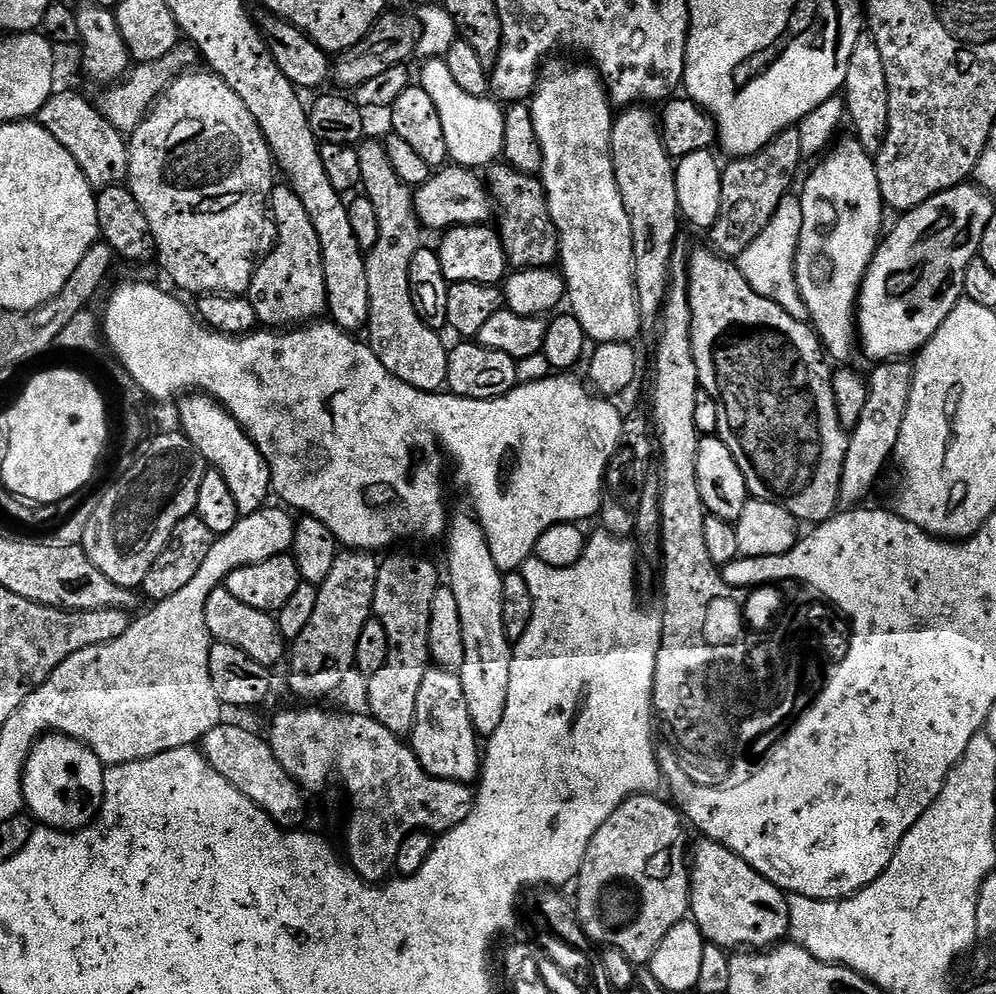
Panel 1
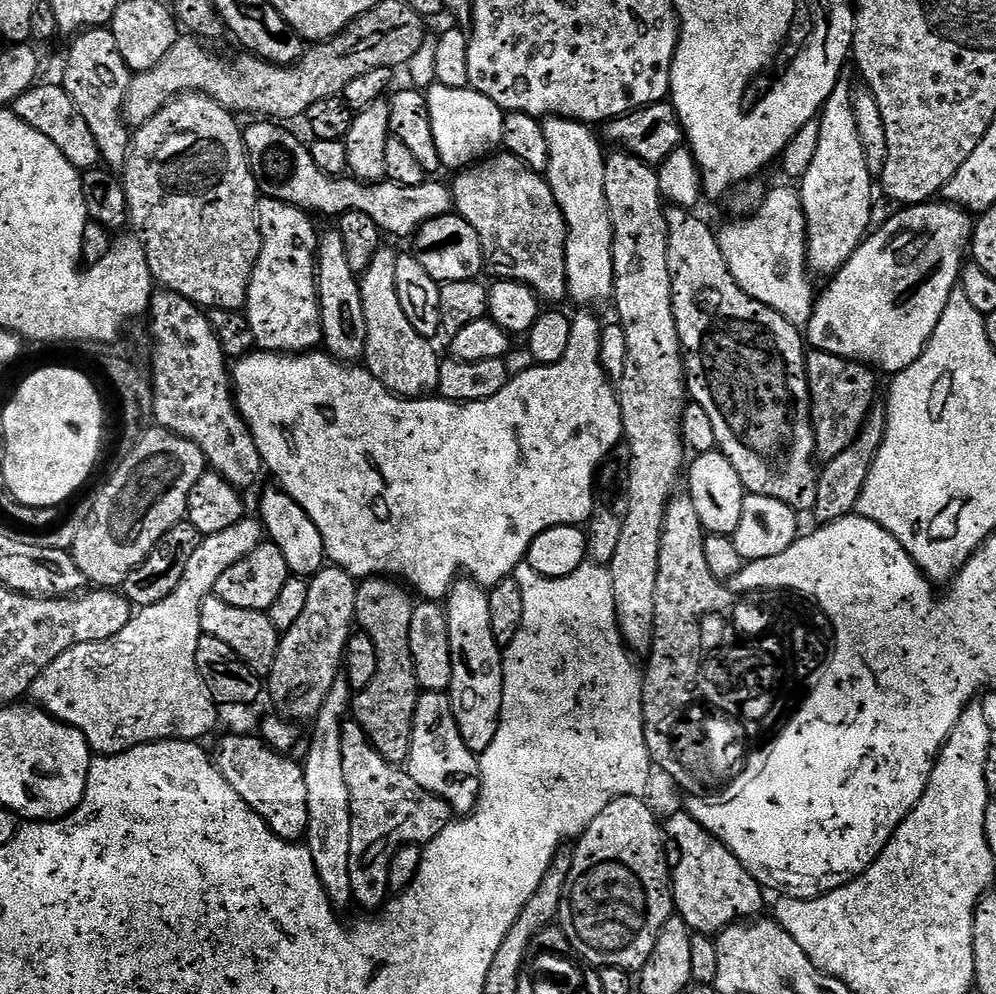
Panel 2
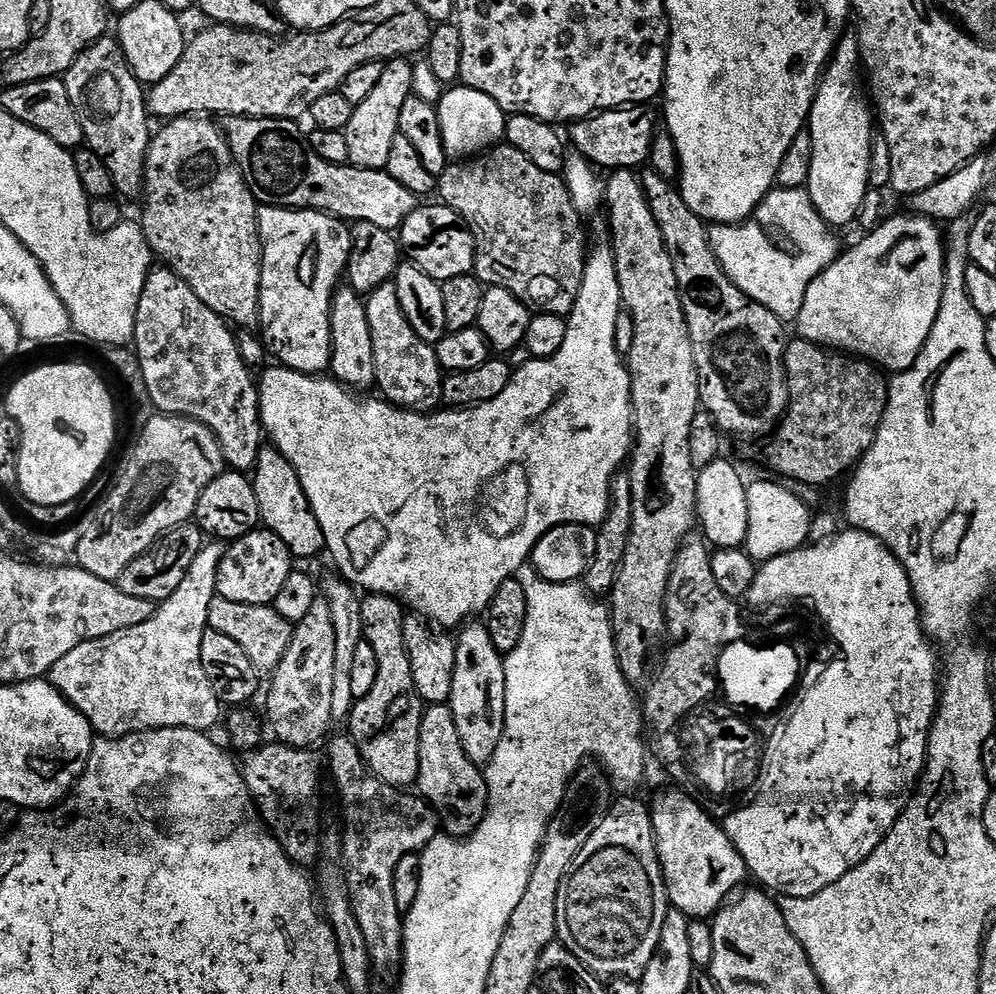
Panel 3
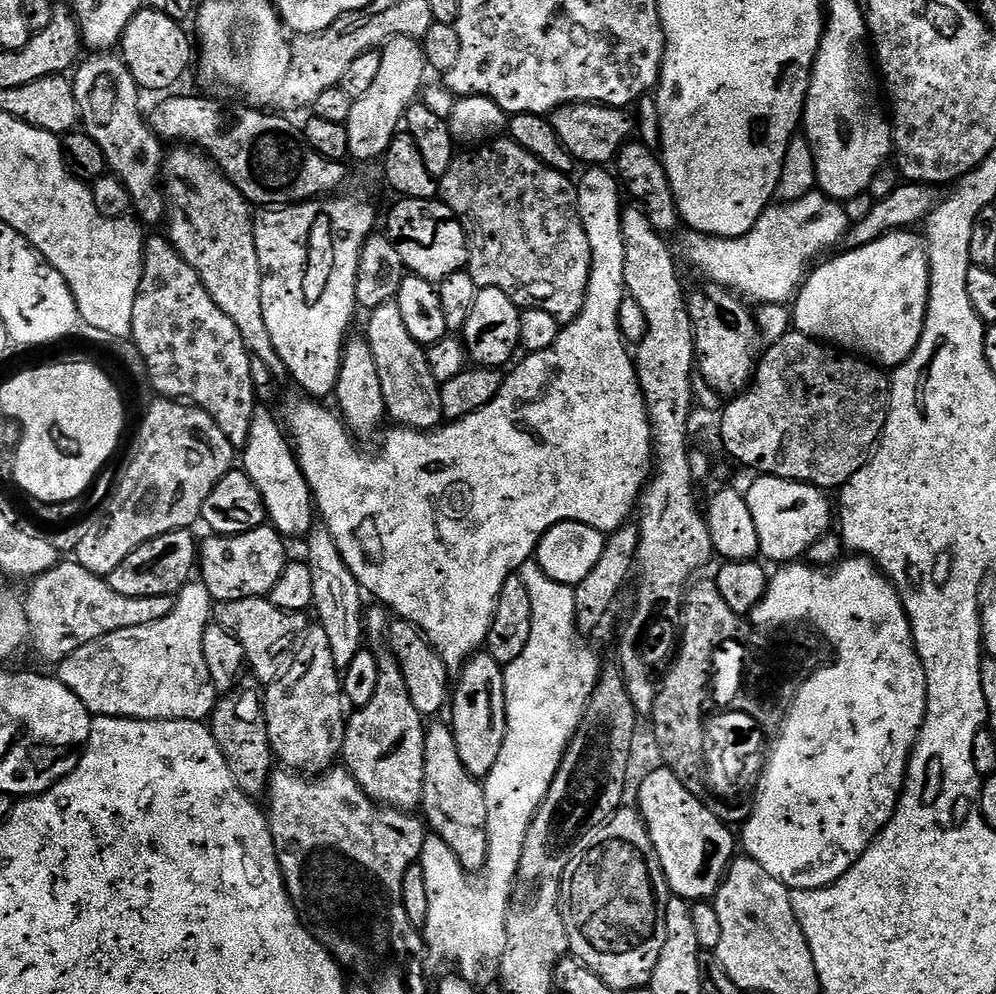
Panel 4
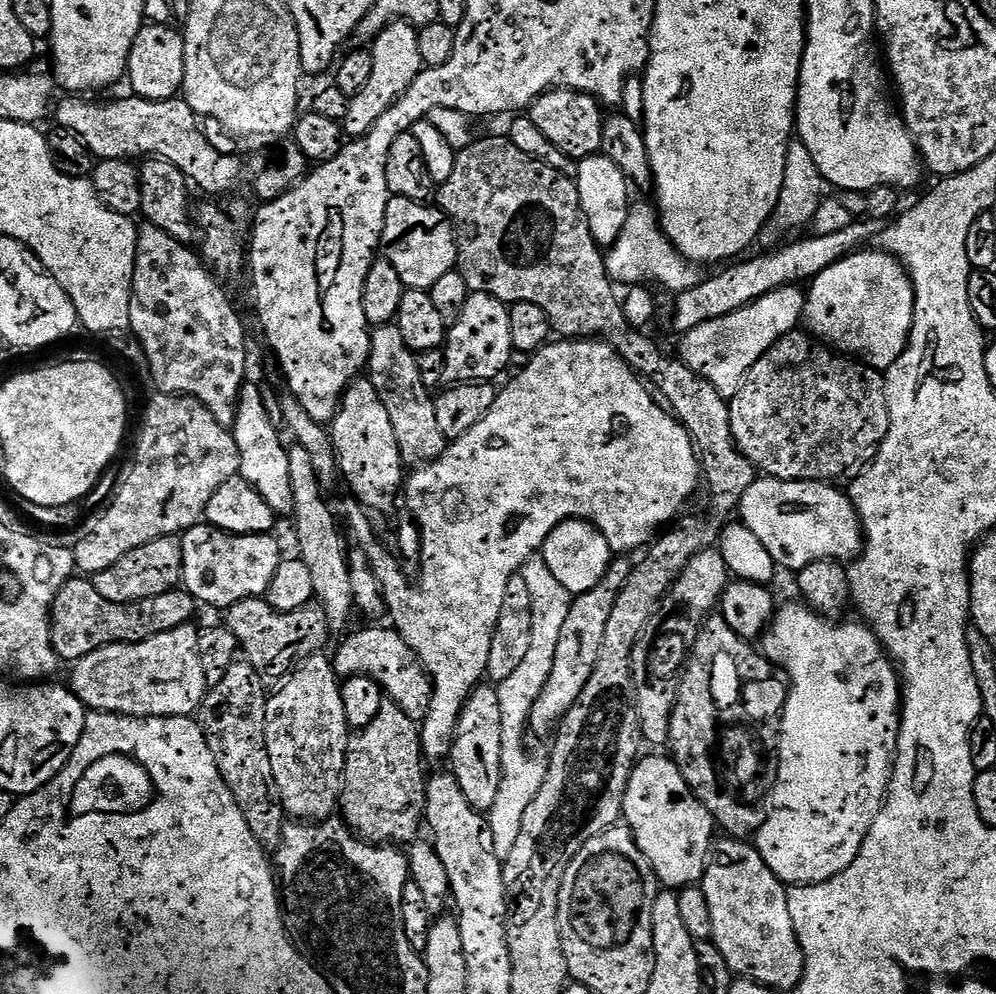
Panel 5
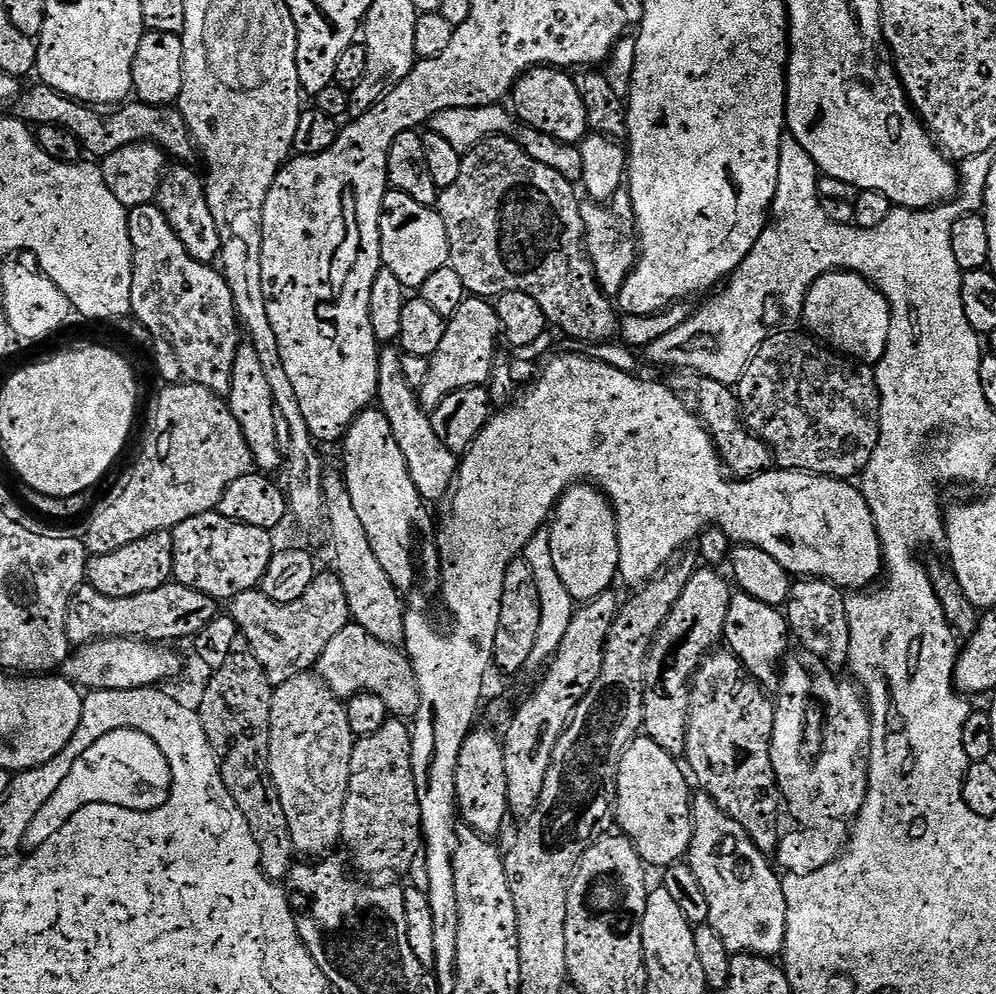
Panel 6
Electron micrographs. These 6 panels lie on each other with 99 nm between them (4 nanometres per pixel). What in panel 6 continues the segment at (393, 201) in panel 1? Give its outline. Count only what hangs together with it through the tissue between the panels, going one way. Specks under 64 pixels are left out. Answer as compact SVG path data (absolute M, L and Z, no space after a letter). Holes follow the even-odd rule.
M384 346L379 349L378 357L376 400L380 411L386 414L394 430L394 442L398 442L402 458L406 458L410 478L414 478L414 486L421 500L431 502L442 499L444 495L445 499L453 487L458 471L457 453L449 450L438 438L438 434L434 434L431 415L422 407L417 389L406 384L400 362L401 353L395 347Z

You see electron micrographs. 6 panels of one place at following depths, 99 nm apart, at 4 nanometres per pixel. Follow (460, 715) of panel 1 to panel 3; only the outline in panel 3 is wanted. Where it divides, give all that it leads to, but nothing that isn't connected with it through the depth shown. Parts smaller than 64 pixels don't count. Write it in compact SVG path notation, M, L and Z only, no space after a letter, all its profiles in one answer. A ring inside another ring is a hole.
M445 704L424 708L420 727L419 795L436 811L439 827L449 836L467 838L484 821L488 813L488 782L481 765L470 762L454 726L454 714Z

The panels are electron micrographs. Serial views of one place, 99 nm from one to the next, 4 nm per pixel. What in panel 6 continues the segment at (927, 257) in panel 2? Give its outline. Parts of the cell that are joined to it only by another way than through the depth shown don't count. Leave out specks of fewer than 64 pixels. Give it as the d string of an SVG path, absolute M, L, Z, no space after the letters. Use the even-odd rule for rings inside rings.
M828 272L812 283L804 300L802 324L821 344L842 356L877 365L888 349L892 311L872 281L857 272Z

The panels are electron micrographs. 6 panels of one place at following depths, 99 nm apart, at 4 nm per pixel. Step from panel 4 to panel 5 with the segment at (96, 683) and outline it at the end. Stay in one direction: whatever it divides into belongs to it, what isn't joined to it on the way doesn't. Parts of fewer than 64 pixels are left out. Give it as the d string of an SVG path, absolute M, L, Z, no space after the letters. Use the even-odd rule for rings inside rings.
M195 623L182 624L174 630L154 634L145 640L117 642L87 652L71 665L70 687L85 709L119 712L123 716L192 716L204 701L210 685L202 670L200 632Z

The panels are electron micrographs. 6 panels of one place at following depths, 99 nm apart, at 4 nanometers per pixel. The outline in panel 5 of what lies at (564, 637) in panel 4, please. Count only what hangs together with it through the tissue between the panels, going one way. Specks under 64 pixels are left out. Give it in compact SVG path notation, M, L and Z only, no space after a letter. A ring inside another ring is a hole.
M537 554L528 559L522 569L526 578L526 587L532 592L532 633L530 650L525 660L518 665L518 670L510 678L499 681L498 702L502 706L502 778L498 798L490 813L490 827L493 833L500 834L503 828L511 829L520 825L526 806L534 802L538 790L544 781L545 765L532 760L524 749L524 732L528 728L528 715L532 703L542 694L546 678L550 678L550 666L554 666L554 654L558 650L558 634L562 634L562 622L566 611L566 593L564 587L550 574L543 555ZM565 599L565 600L564 600ZM512 816L512 820L510 817ZM512 824L512 825L511 825Z

